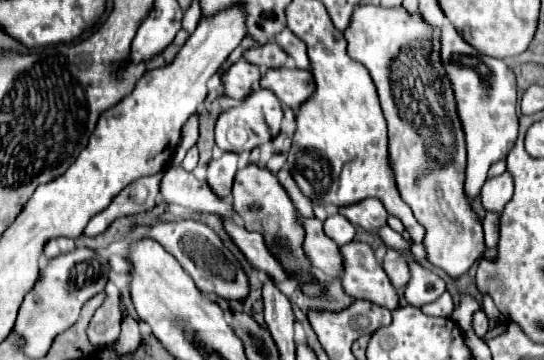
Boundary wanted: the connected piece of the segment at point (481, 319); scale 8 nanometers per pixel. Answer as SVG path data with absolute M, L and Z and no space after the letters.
M477 311L477 313L473 315L473 331L475 331L479 337L483 337L483 335L487 333L487 329L489 329L487 315L485 315L483 311Z

